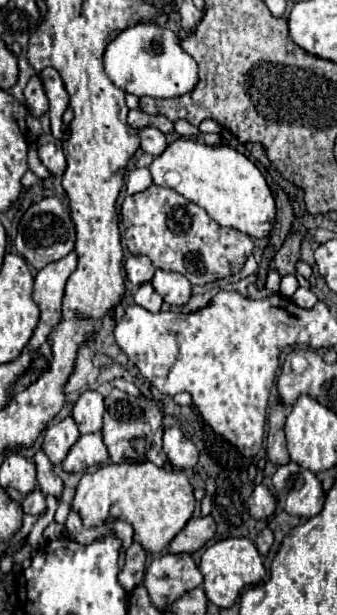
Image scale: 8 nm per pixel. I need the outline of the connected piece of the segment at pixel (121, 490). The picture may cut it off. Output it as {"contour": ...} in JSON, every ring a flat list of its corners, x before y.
{"contour":[[122,462,122,464,106,464,100,466,94,474,84,474,80,484,76,486,76,496,72,502,72,510,80,514,82,524,86,528,102,526,106,520,124,520,132,524,134,528,134,542,142,544,146,552,160,552,164,550,172,538,186,526,186,522,192,518,194,512,194,490,188,482,188,478,180,470,168,470,158,468,152,462]]}

